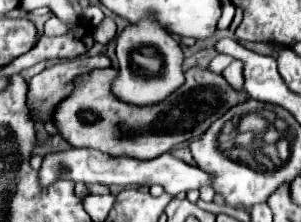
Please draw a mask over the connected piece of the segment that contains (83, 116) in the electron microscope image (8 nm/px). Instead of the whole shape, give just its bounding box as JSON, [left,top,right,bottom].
[54,68,246,160]

